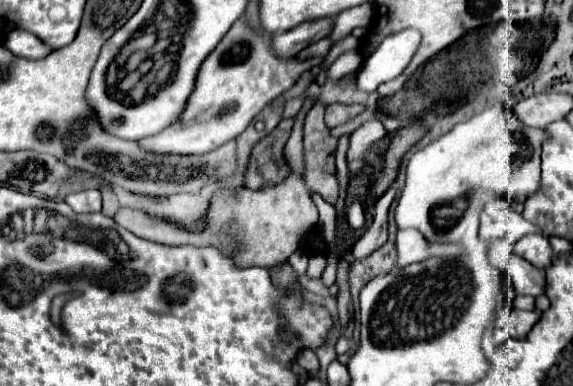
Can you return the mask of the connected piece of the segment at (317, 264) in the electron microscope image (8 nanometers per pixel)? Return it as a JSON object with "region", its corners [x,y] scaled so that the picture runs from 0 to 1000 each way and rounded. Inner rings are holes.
{"region":[[[560,658],[543,663],[539,668],[539,689],[536,697],[538,715],[541,715],[541,720],[558,720],[558,710],[562,710],[565,689],[569,687],[569,663],[562,663]]]}

